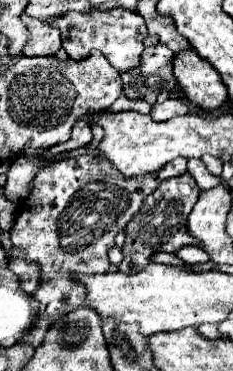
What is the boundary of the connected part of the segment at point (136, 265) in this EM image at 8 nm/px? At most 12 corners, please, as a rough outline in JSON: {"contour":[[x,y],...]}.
{"contour":[[188,172],[160,182],[126,226],[118,270],[198,242],[186,218],[200,188]]}

